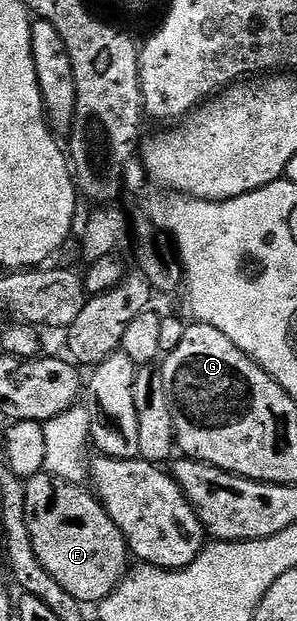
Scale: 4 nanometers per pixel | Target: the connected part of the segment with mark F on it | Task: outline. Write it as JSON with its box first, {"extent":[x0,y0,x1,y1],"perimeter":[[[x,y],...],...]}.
{"extent":[25,473,127,605],"perimeter":[[[48,473],[32,476],[25,483],[26,527],[43,569],[80,604],[96,605],[126,574],[127,548],[125,538],[100,502],[92,494],[77,491]]]}

